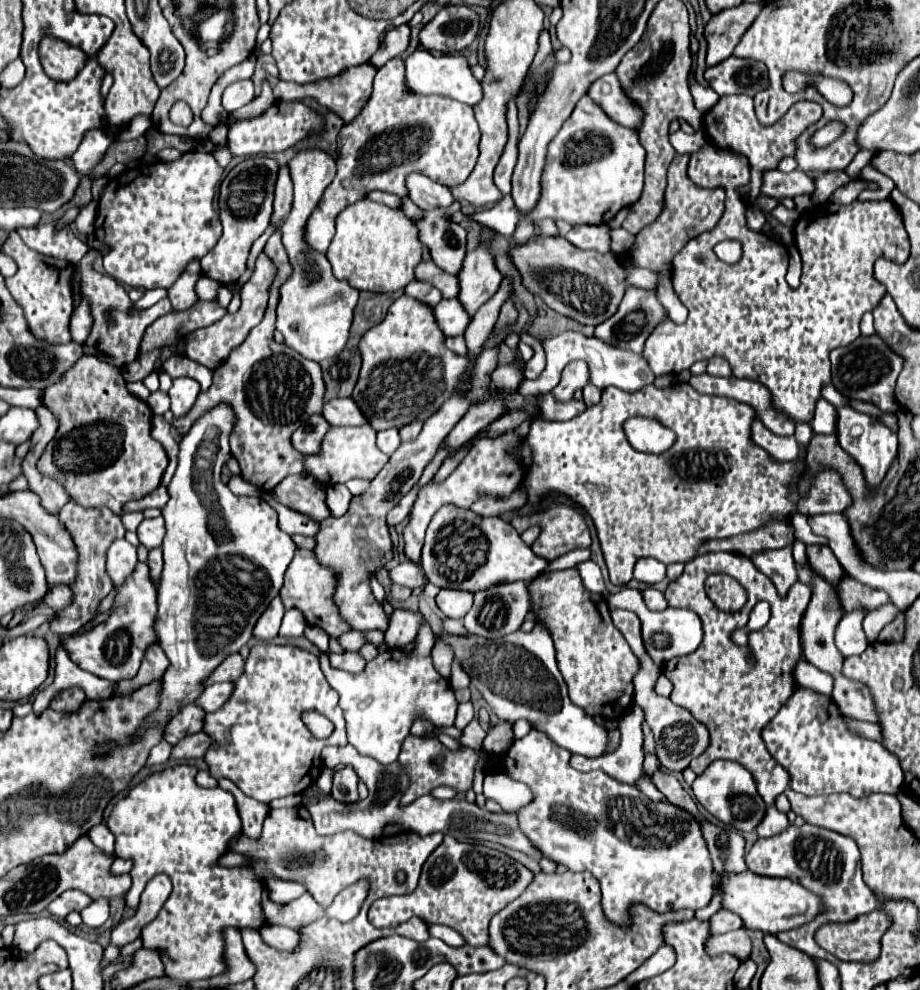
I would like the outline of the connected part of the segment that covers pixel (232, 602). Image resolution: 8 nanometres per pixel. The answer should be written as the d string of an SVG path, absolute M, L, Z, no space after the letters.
M217 405L215 409L211 409L209 413L205 413L193 427L191 431L181 439L179 443L179 465L177 465L177 471L173 475L173 481L171 485L167 487L169 489L169 503L161 509L163 513L163 519L165 519L165 527L167 527L167 535L165 535L165 541L163 541L163 557L165 557L165 567L163 567L163 573L161 573L161 579L157 583L157 617L155 617L155 633L157 633L157 639L159 639L159 645L163 647L165 655L169 657L169 667L167 667L167 673L163 675L163 689L161 689L161 705L159 709L149 717L149 723L151 725L161 725L163 729L167 727L169 719L183 707L183 705L189 705L193 703L201 691L205 689L205 681L207 677L217 669L217 665L231 653L237 653L249 639L251 639L251 631L257 623L257 619L261 617L263 609L267 609L267 605L271 603L271 599L279 593L281 585L283 585L283 575L293 559L293 553L297 549L297 545L293 543L293 539L283 533L277 525L277 513L275 509L265 503L261 497L237 497L229 491L229 487L221 481L222 467L231 459L231 451L229 451L229 435L235 427L235 413L231 411L229 405Z

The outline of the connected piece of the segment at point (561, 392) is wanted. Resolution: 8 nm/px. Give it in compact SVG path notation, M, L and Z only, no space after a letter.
M571 361L561 375L559 385L555 387L555 391L551 391L557 399L561 401L569 401L573 399L573 393L577 389L583 389L589 383L589 369L585 361Z

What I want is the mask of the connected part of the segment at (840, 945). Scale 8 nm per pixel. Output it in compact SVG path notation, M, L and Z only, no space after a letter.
M875 911L845 925L823 925L815 939L825 951L841 961L871 963L881 953L879 941L889 925L891 919L885 917L883 911Z

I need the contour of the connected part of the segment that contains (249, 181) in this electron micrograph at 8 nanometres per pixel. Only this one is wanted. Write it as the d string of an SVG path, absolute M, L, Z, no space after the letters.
M253 157L247 161L249 163L247 165L243 163L239 169L233 167L221 185L219 207L221 207L223 235L219 243L201 259L203 275L223 285L237 281L245 273L251 245L269 227L269 219L273 213L273 189L279 173L279 163L275 163L275 159L269 157Z

